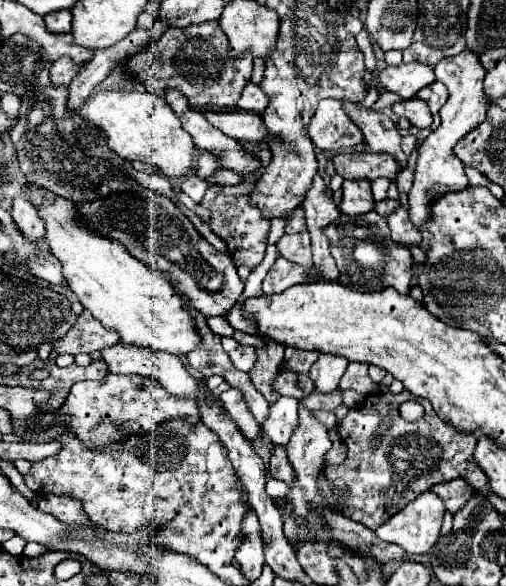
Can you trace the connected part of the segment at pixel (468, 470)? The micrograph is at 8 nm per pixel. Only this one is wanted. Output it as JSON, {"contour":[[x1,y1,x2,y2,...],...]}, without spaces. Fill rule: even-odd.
{"contour":[[403,390,401,394,373,394,369,398,365,398,363,402,363,428,361,430,351,430,353,428,353,420,349,420,349,430,343,430,343,422,339,424,339,436,343,438,343,442,347,444,349,448,349,454,345,458,343,464,339,466,327,466,325,468,325,474,327,478,337,484,339,490,345,490,347,492,347,506,343,508,343,514,365,524,367,528,371,530,377,530,383,522,387,522,395,512,399,512,401,508,405,508,409,502,413,502,417,496,421,496,423,492,427,492,433,484,439,484,439,482,449,482,449,480,455,480,455,478,465,478,469,480,469,484,473,484,475,490,481,490,485,494,485,490,489,488,487,484,487,476,485,472,477,466,475,458,473,458,473,450,475,450,475,444,477,444,477,438,475,436,465,436,463,432,457,432,451,424,443,424,443,420,433,412,431,404,427,404,427,400,423,398,415,398,419,404,423,404,425,408,425,416,415,420,415,422,407,422,401,418,399,414,399,406,405,402,405,400,413,400,411,392,409,390],[367,414,373,418,373,428,379,424,379,418,385,416,385,414,391,414,395,420,391,432,385,436,385,440,381,442,381,446,371,452,367,448,367,440,373,436,375,430,365,430,365,418]]}

